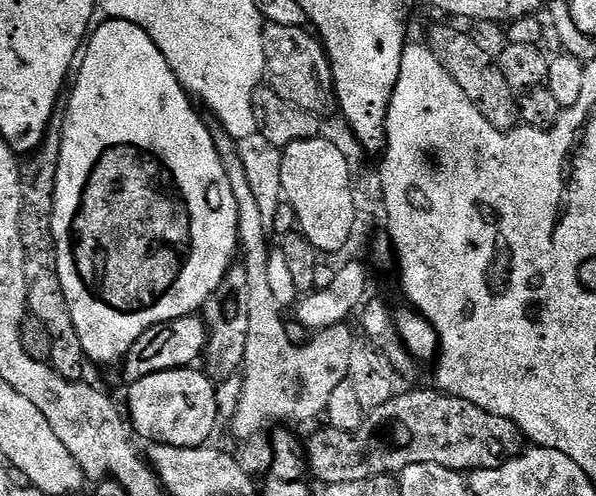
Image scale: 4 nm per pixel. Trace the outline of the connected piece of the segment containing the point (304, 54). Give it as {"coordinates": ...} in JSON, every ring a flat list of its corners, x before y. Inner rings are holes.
{"coordinates":[[268,24,264,29,263,44,266,48,268,85,272,86,275,92,279,92,283,100,307,112,322,116,336,115,338,108,335,80,329,57,320,38,310,33,305,26,287,28,283,24]]}

